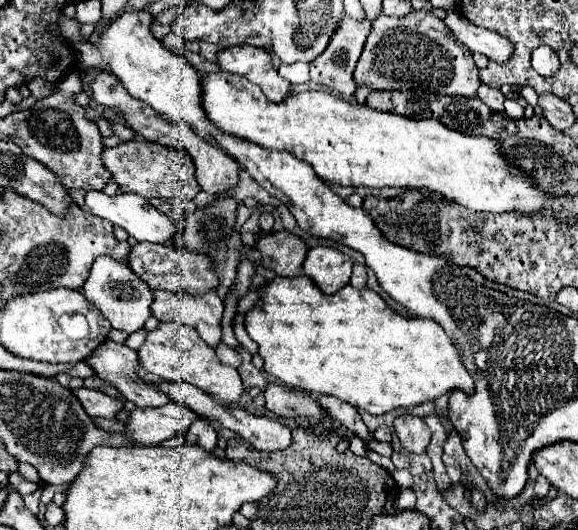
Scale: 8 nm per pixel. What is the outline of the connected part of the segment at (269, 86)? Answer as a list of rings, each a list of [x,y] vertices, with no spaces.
[[[234,45],[228,49],[220,49],[216,53],[216,61],[222,71],[238,73],[256,83],[264,95],[278,103],[290,93],[290,83],[278,75],[272,65],[270,53],[254,45]]]

